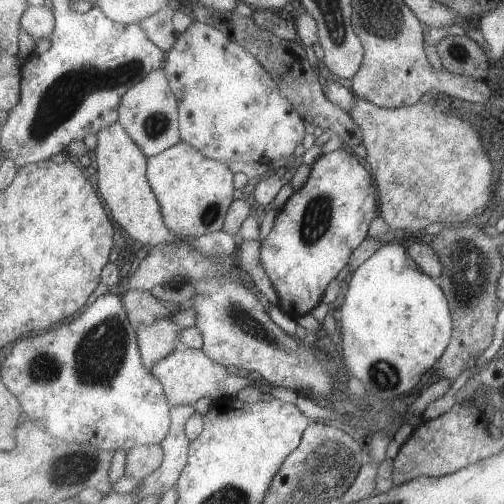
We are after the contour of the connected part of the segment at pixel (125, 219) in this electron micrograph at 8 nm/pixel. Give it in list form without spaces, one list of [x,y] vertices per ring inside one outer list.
[[[117,121],[98,132],[94,152],[98,163],[98,192],[107,204],[114,222],[117,222],[134,240],[147,246],[148,250],[184,239],[175,236],[168,224],[165,224],[160,201],[148,179],[148,156],[129,136],[121,122]]]

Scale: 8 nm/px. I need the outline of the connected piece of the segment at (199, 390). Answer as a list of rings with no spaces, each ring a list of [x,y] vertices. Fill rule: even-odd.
[[[181,344],[175,352],[172,352],[157,364],[157,368],[153,368],[152,373],[157,377],[157,380],[164,384],[165,392],[168,396],[168,401],[174,406],[193,406],[197,400],[203,396],[213,396],[220,400],[227,397],[225,384],[229,382],[229,372],[225,365],[209,358],[203,352],[203,349],[191,349]]]

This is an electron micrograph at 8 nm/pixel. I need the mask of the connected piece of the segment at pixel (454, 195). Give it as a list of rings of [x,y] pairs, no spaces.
[[[361,98],[357,100],[357,106],[348,112],[363,130],[363,145],[368,152],[365,163],[373,172],[380,196],[378,215],[391,230],[421,232],[435,222],[443,226],[475,224],[488,206],[495,202],[493,186],[498,181],[499,166],[493,168],[478,132],[471,127],[470,117],[457,118],[433,101],[390,109]]]

